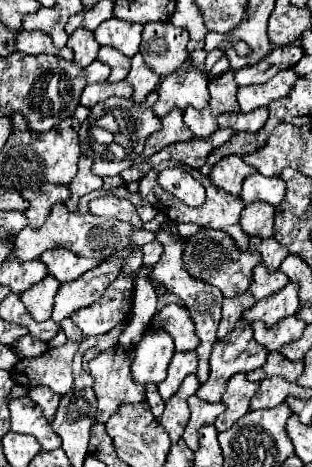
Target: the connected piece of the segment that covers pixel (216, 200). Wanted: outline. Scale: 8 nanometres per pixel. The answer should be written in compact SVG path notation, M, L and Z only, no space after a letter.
M166 165L152 167L152 169L140 179L140 191L138 191L140 197L144 197L146 201L150 201L154 207L158 207L158 211L164 211L172 221L178 221L178 223L194 223L194 225L198 225L198 227L220 229L220 231L228 233L228 235L236 241L236 247L238 247L240 251L246 251L250 237L240 229L240 213L242 213L242 209L244 209L242 199L240 199L240 197L234 197L234 195L230 195L230 193L224 193L222 189L216 189L208 177L204 177L202 173L198 173L198 169L186 167L184 171L190 173L194 179L198 179L198 181L206 187L206 201L204 201L204 205L202 205L202 207L188 207L188 205L184 205L180 199L176 199L174 195L166 193L162 187L158 187L156 175L158 175L158 171L162 171L164 167L166 167Z

